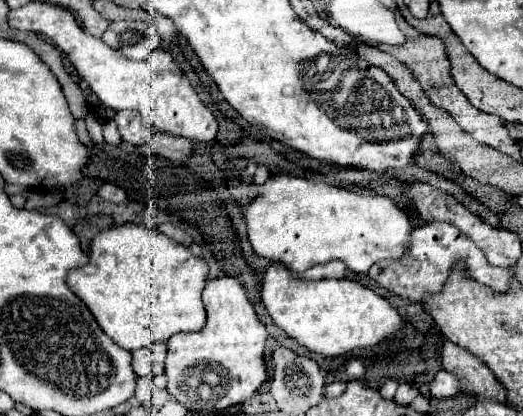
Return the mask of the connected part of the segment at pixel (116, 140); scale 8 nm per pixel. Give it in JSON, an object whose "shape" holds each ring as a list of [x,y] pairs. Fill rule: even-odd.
{"shape":[[[113,119],[103,123],[103,137],[105,137],[107,143],[113,143],[113,145],[121,143],[121,137],[119,137],[119,131],[117,131],[117,123]]]}

